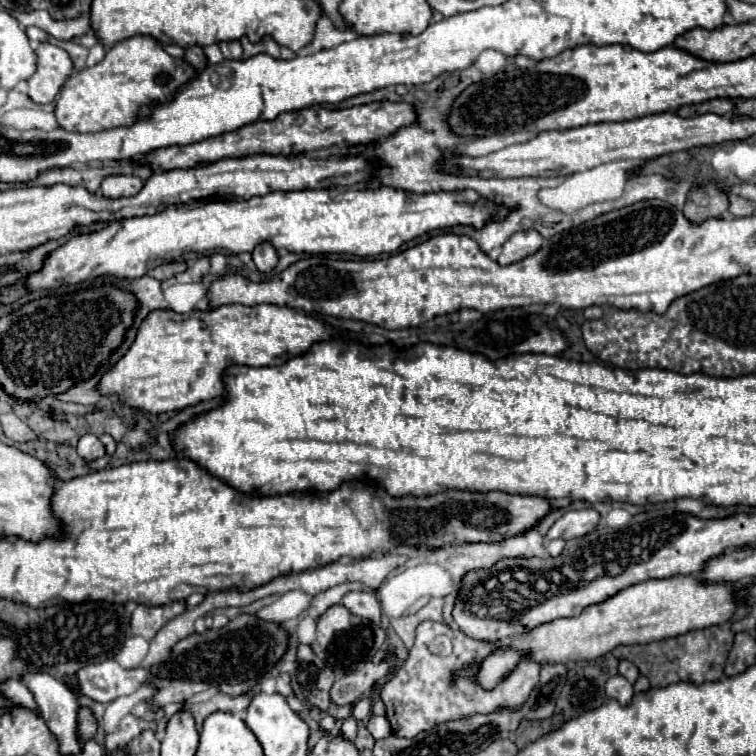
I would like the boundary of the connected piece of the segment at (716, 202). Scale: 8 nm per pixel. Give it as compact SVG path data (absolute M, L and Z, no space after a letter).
M708 182L706 186L690 192L684 204L684 214L692 222L702 222L706 218L722 216L722 212L728 210L728 204L728 194L714 182Z

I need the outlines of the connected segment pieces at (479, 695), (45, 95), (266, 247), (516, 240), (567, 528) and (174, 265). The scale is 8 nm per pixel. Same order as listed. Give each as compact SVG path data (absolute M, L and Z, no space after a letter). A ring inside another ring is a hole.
M422 622L416 630L416 640L414 646L408 652L408 658L404 660L404 664L400 664L398 668L394 668L392 676L380 686L380 698L386 706L386 718L392 726L392 734L394 736L402 736L402 738L414 738L416 734L434 728L436 724L448 722L450 718L464 718L470 714L490 714L494 710L506 708L506 706L522 706L522 702L526 702L526 698L530 696L532 688L538 684L540 678L540 662L536 660L526 660L522 658L518 662L518 666L506 674L492 690L486 690L478 684L478 670L480 664L486 656L494 654L496 650L508 648L506 640L496 640L496 642L486 642L486 640L474 640L470 636L466 636L460 630L452 630L448 624L442 622ZM438 642L446 644L444 648L436 648Z
M38 44L38 70L28 78L28 96L36 104L54 102L64 80L72 74L72 60L70 56L54 46L54 44Z
M270 242L258 244L258 246L254 248L254 252L252 252L252 258L254 258L256 268L258 268L260 272L264 272L264 274L270 272L270 270L276 266L276 262L278 262L276 248L274 248Z
M526 230L526 232L512 234L506 240L506 244L502 246L502 254L498 256L498 264L508 266L508 264L514 264L514 262L538 252L540 246L542 246L542 240L544 238L536 230Z
M576 510L576 512L566 512L562 514L554 526L548 530L546 538L554 540L554 538L562 538L562 540L570 540L570 538L580 538L586 536L588 532L594 530L594 526L598 524L600 514L596 510Z
M168 262L168 264L156 266L154 270L148 270L148 276L152 276L152 278L156 278L156 280L162 282L162 280L168 280L168 278L184 272L184 270L186 270L184 262Z

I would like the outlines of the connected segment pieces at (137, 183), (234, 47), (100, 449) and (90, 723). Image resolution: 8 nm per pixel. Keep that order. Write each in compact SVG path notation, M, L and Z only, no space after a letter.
M110 174L102 180L102 194L106 198L120 198L120 196L134 196L142 188L142 180L138 176L128 174Z
M222 42L220 50L222 50L224 58L230 58L230 60L242 58L242 46L240 46L240 42Z
M84 434L82 436L82 458L84 460L88 460L88 462L98 460L104 454L106 454L106 450L104 450L104 446L96 434Z
M82 708L78 712L78 736L80 738L92 738L96 732L96 720L92 718L92 712L88 708Z

